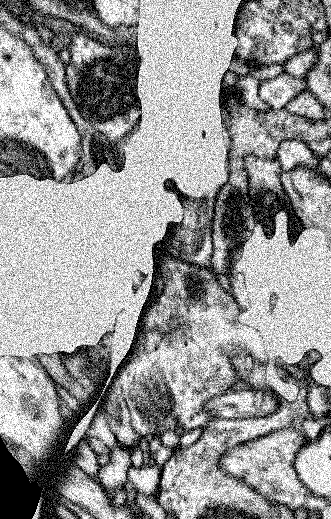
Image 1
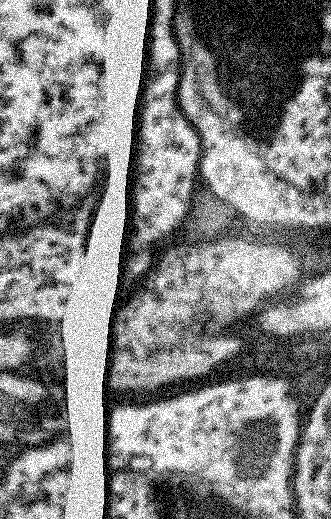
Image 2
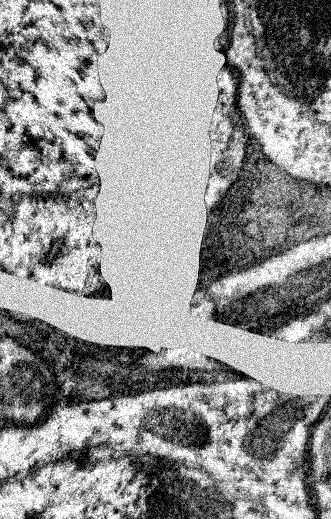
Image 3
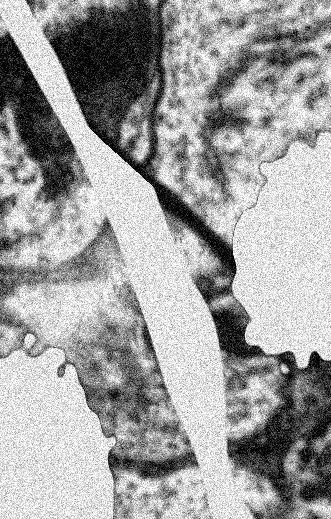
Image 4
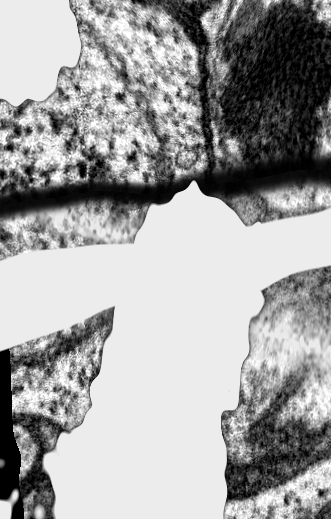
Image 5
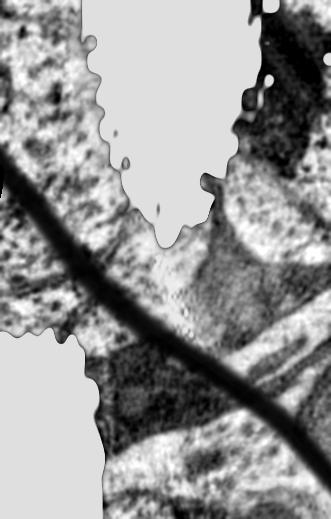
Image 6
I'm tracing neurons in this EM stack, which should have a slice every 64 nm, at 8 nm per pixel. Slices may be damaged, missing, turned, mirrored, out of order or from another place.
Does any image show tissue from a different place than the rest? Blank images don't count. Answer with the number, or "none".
1

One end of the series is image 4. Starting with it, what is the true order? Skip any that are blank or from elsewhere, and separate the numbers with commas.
4, 2, 5, 6, 3

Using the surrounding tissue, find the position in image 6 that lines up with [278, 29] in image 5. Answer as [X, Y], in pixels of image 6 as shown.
[272, 19]

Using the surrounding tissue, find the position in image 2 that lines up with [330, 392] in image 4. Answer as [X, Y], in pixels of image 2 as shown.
[27, 357]

